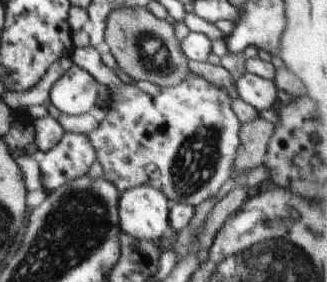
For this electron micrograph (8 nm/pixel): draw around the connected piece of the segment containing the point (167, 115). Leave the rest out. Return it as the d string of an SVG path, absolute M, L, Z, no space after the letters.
M75 47L71 58L73 64L88 70L99 84L105 82L111 95L110 106L106 114L100 117L99 127L86 135L96 151L106 182L112 182L121 193L137 186L154 186L172 203L181 202L197 207L213 197L222 184L232 177L234 159L240 146L241 122L232 110L233 98L226 90L214 86L192 71L178 86L168 88L148 81L133 80L130 84L124 84L115 73L106 72L100 59L100 50Z

